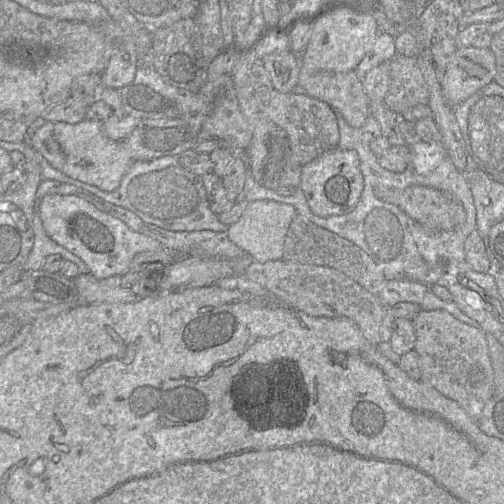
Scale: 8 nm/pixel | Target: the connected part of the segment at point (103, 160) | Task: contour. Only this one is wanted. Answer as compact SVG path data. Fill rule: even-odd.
M83 120L76 124L47 122L31 135L31 145L57 170L106 192L119 187L133 162L123 142L106 136L103 121Z

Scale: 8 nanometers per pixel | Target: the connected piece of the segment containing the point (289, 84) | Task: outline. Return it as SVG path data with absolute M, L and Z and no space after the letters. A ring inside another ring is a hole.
M291 51L274 52L265 55L261 62L274 89L288 93L298 87L298 78L302 67L300 57Z

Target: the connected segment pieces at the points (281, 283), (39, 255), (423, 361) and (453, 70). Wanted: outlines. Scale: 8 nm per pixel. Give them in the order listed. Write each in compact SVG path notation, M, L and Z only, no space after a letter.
M273 260L264 263L254 261L242 275L264 287L272 297L310 316L349 318L357 324L371 345L377 347L381 343L381 325L387 309L391 307L386 307L378 295L370 293L356 281L336 269L286 260Z
M37 213L32 221L34 232L33 248L25 265L26 271L43 269L46 259L51 255L59 255L65 261L71 261L77 265L81 274L90 274L89 267L75 254L65 247L53 241L45 232L41 219Z
M421 310L412 322L416 337L413 350L418 354L421 371L419 381L454 400L474 421L478 422L486 402L494 394L494 371L485 332L480 327L476 328L461 322L444 310Z
M458 48L442 79L445 98L453 108L494 81L495 56L489 48Z

